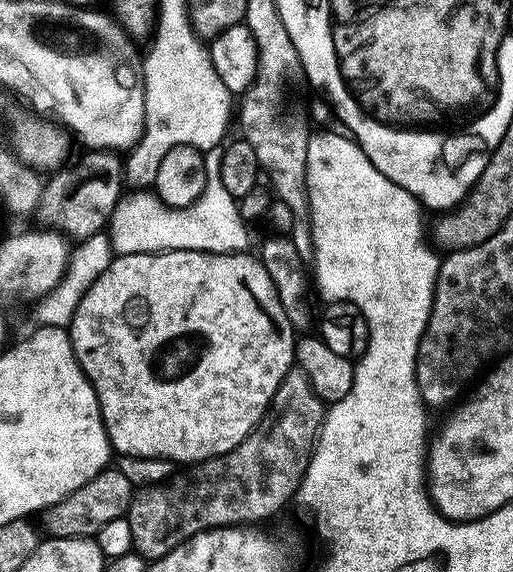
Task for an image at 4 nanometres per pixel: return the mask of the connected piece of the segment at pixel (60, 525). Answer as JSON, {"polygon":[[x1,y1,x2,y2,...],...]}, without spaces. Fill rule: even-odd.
{"polygon":[[108,466,103,471,98,472,92,480,85,482,85,486,77,489,72,496,67,496,61,502,50,504,44,508,41,513,43,519,43,528,47,531,48,537,54,538,73,538,74,536,86,536,88,538,98,537,101,526,105,526,108,522,114,520,121,520,126,517,127,508,131,504,131,497,133,495,133,486,129,482,129,478,125,478,125,474,119,472,118,467]]}

